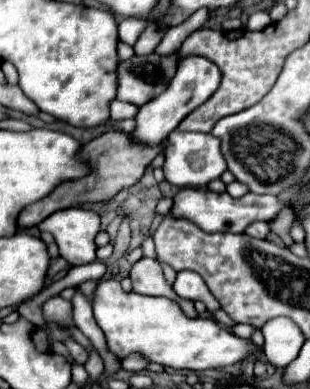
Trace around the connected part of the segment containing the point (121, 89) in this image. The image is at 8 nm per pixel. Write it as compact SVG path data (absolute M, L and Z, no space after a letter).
M132 56L128 60L120 60L116 68L118 88L116 98L136 106L150 102L154 96L162 92L160 82L160 56Z

